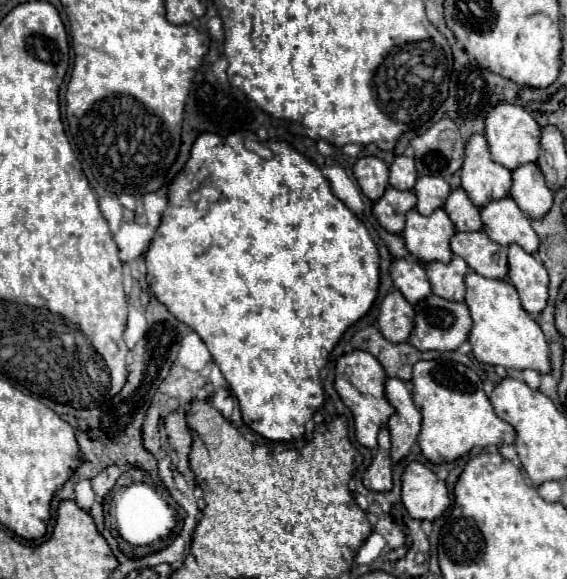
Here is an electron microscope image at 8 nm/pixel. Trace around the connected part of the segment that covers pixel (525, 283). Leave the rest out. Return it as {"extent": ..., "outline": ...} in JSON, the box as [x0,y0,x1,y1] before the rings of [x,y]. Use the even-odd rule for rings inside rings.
{"extent":[508,244,550,316],"outline":[[[512,244],[508,248],[508,266],[510,266],[508,278],[516,286],[524,310],[528,310],[528,314],[534,316],[542,314],[548,302],[548,282],[550,282],[544,264],[536,256]]]}

